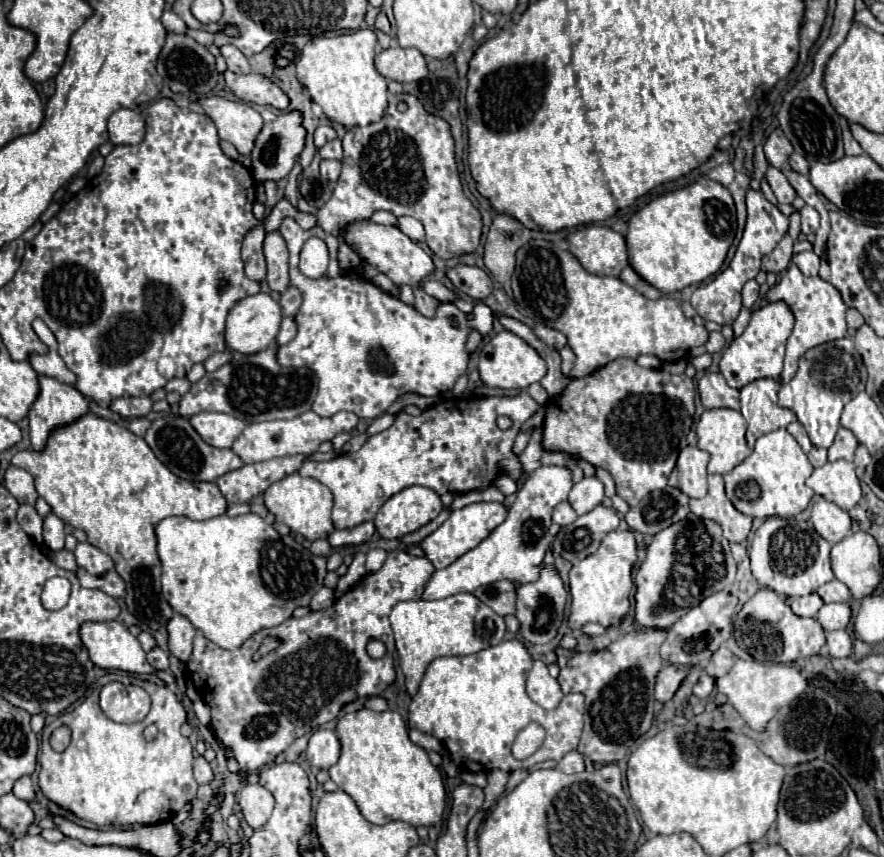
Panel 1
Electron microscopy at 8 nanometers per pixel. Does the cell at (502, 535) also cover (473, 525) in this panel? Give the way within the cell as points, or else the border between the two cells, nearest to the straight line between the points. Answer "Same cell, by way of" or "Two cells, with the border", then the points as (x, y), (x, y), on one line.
Two cells, with the border (456, 561), (464, 553), (468, 553), (470, 549), (477, 547), (498, 525), (501, 525), (506, 520), (508, 505)

